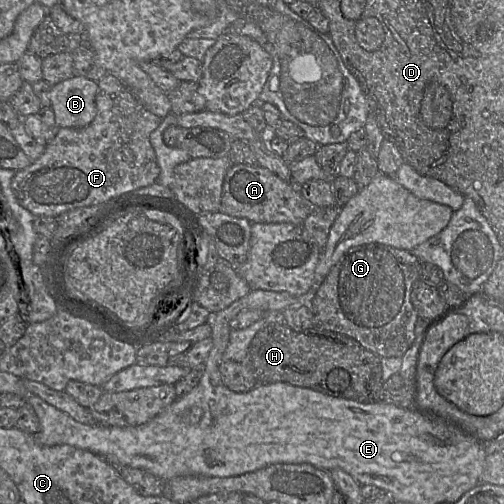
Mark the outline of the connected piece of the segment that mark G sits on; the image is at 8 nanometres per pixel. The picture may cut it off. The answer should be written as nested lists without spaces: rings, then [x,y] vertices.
[[[366,243],[350,248],[339,261],[331,268],[330,272],[320,285],[315,293],[310,307],[314,316],[314,326],[343,334],[345,336],[355,339],[367,350],[373,352],[380,358],[382,357],[402,357],[412,345],[415,340],[415,325],[418,319],[418,313],[411,302],[411,291],[414,283],[421,278],[422,262],[410,251],[404,249],[397,249],[382,243]]]

